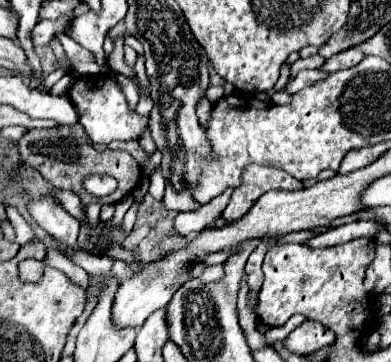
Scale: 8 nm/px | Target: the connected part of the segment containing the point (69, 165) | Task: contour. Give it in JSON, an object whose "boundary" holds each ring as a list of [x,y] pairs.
{"boundary":[[[80,123],[60,125],[60,127],[52,127],[52,129],[30,129],[18,141],[18,151],[20,151],[22,163],[28,167],[34,167],[52,187],[58,187],[60,191],[74,191],[80,197],[84,197],[84,189],[82,189],[84,177],[112,175],[118,181],[118,189],[110,197],[98,199],[100,203],[118,203],[128,193],[132,193],[140,185],[140,179],[142,179],[142,167],[130,153],[112,151],[112,149],[98,153],[92,147],[90,137],[86,135],[86,131]]]}

